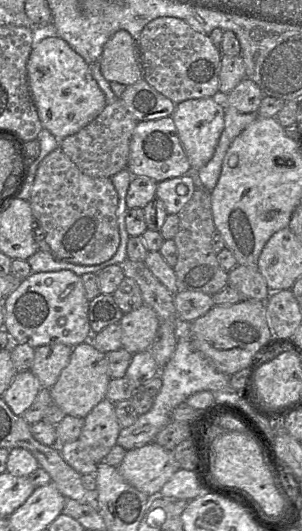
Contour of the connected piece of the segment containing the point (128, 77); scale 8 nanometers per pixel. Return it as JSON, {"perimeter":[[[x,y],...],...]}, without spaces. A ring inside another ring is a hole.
{"perimeter":[[[125,30],[117,31],[105,43],[99,62],[108,82],[129,86],[143,79],[138,42]]]}

